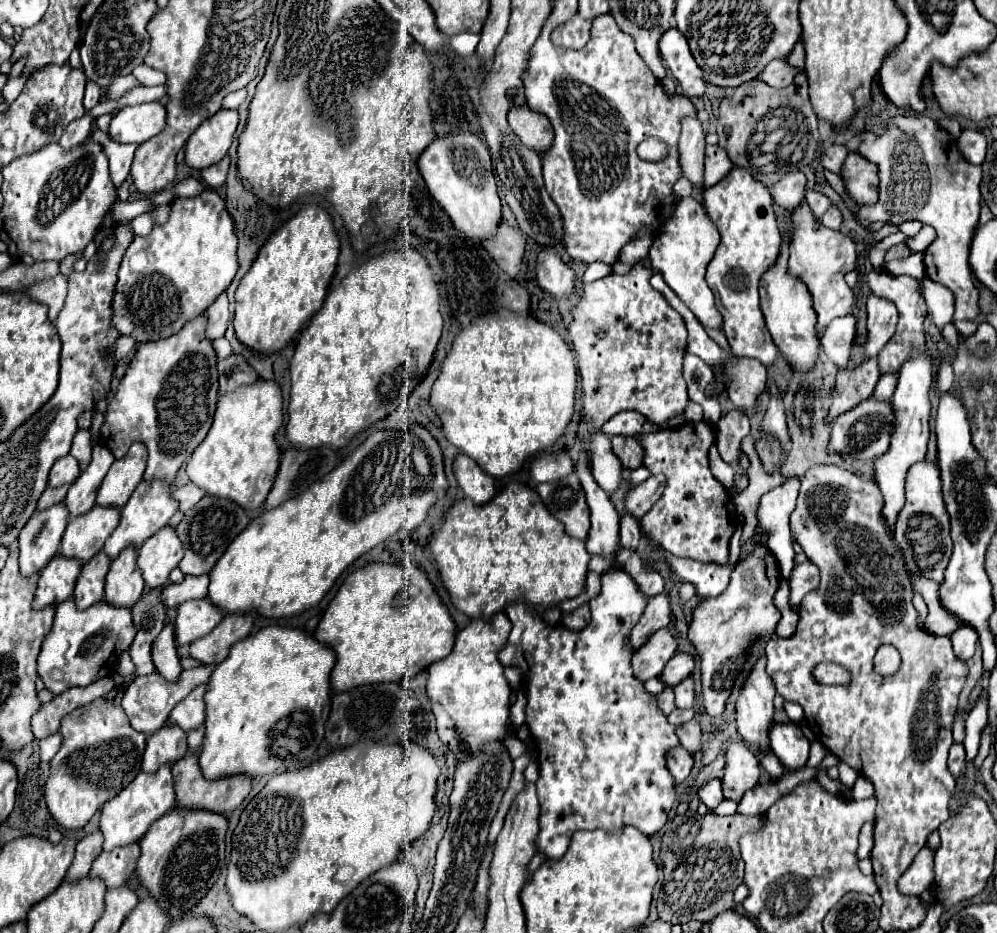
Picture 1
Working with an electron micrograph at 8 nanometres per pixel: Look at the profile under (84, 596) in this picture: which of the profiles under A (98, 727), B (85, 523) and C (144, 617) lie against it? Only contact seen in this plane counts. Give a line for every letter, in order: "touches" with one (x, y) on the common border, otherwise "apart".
A: apart
B: touches (93, 556)
C: apart

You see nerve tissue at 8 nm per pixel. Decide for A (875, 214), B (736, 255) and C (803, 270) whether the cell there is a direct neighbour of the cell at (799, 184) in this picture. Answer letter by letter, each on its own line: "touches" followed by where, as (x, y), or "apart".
A: apart
B: touches (771, 196)
C: touches (796, 205)

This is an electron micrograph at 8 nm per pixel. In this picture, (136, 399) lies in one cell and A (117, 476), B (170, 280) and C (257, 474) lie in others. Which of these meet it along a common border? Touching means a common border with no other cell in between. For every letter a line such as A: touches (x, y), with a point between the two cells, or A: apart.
A: touches (147, 455)
B: touches (171, 334)
C: touches (206, 433)

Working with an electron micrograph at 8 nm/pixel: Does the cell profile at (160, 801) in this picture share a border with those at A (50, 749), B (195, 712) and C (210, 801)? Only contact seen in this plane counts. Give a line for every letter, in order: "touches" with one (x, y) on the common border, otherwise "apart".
A: apart
B: apart
C: touches (172, 785)

